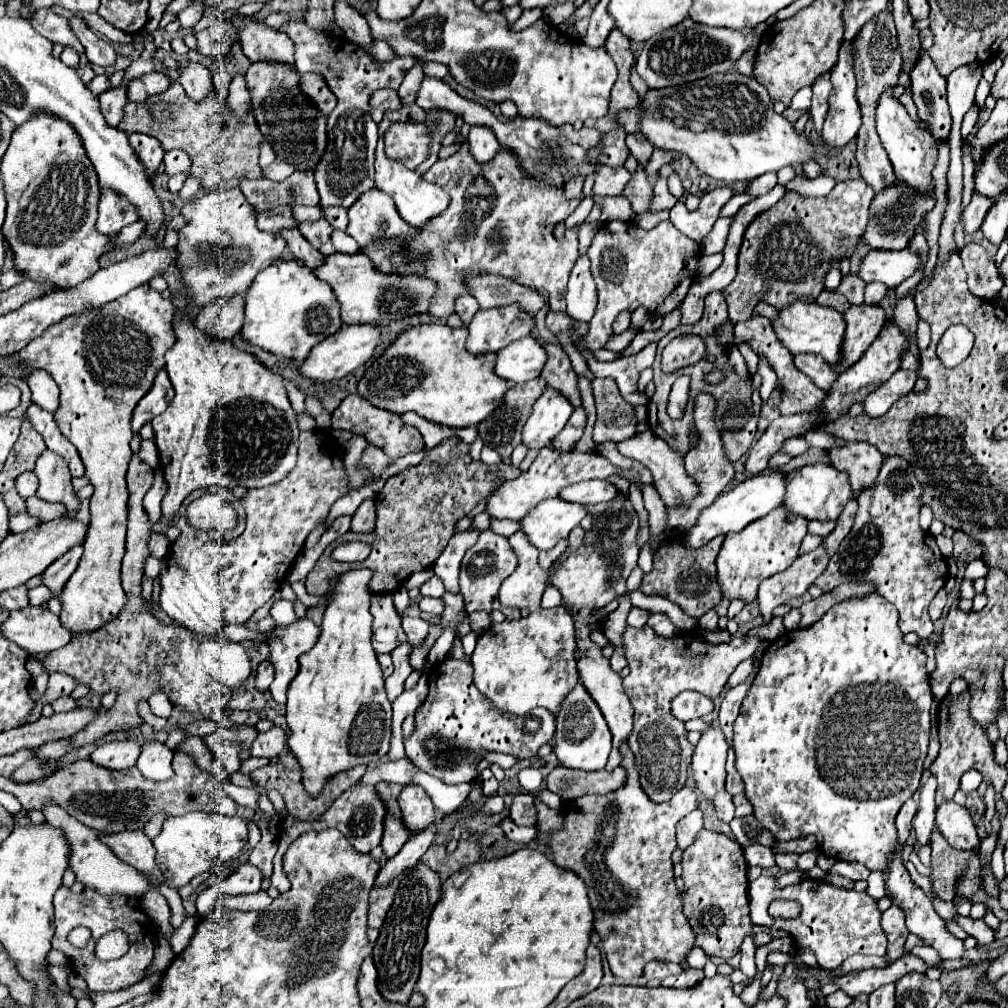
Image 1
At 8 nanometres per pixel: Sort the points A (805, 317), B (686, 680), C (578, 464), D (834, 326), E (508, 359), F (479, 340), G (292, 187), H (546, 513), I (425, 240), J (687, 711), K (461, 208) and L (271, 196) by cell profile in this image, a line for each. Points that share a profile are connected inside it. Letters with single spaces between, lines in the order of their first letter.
A D
B
C
E
F
G L
H
I K
J

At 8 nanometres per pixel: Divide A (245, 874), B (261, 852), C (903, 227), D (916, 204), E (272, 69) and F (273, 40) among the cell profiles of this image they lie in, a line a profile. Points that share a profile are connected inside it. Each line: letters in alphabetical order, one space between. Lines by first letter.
A
B
C D
E
F

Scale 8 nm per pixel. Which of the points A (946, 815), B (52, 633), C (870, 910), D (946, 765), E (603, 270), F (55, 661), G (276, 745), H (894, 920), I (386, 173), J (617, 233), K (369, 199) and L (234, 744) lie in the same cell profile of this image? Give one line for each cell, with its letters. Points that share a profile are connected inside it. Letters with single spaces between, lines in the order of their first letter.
A
B
C
D
E J
F
G
H
I
K
L

